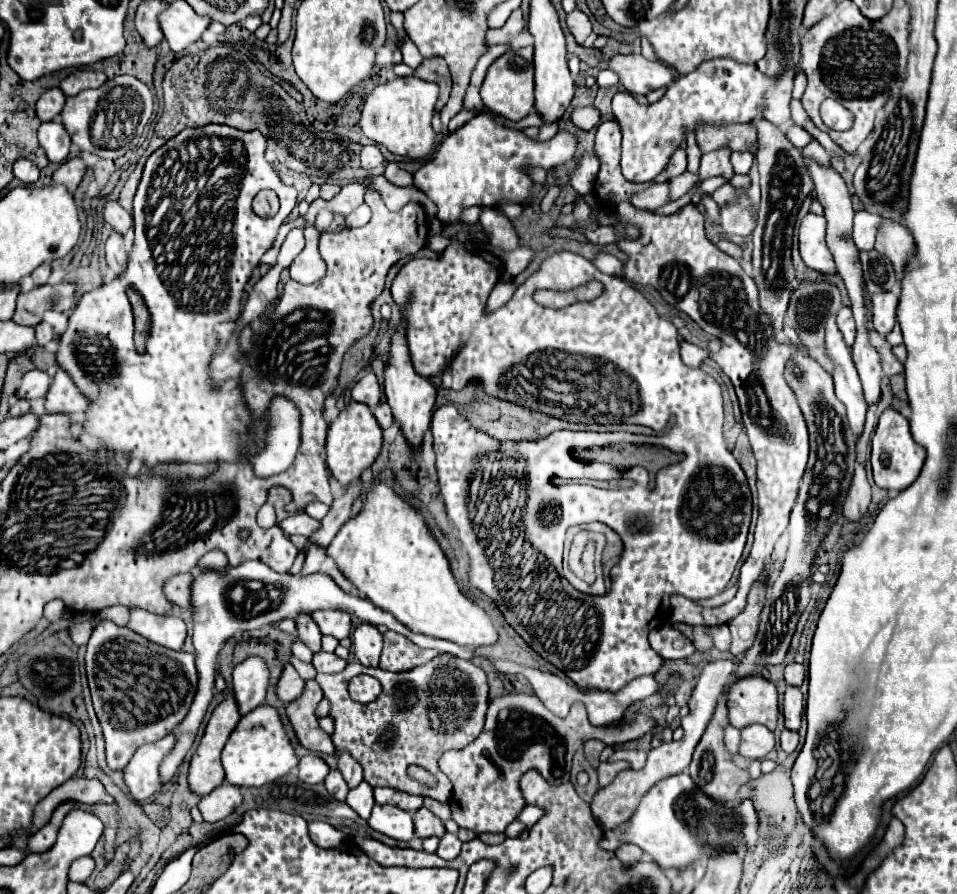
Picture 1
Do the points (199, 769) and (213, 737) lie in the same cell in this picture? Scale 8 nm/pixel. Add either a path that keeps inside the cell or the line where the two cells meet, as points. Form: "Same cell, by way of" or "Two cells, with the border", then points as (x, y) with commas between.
Same cell, by way of (206, 754)

